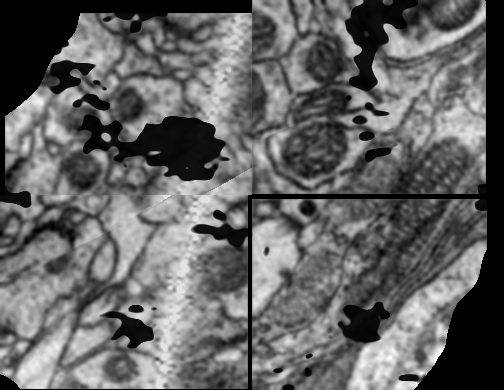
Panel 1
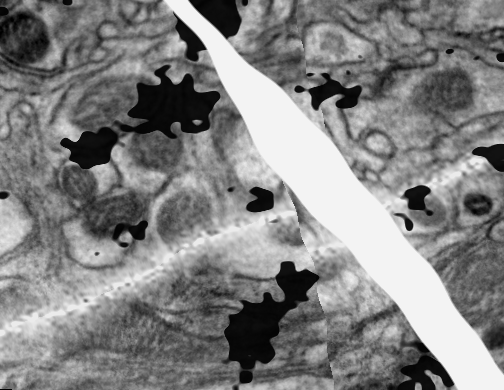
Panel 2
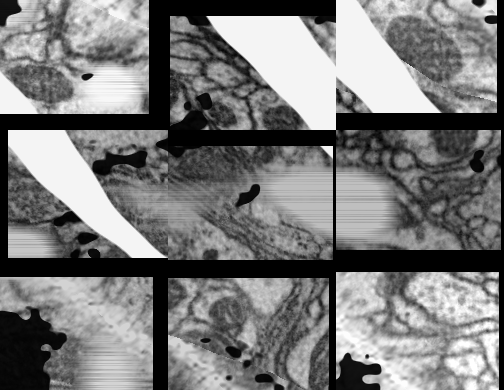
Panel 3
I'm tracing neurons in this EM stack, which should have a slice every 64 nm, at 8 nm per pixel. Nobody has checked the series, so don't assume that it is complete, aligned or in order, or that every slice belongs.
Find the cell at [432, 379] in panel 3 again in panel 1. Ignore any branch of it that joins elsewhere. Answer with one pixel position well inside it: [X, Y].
[246, 188]

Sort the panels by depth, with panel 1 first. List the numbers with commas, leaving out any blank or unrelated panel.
1, 2, 3

